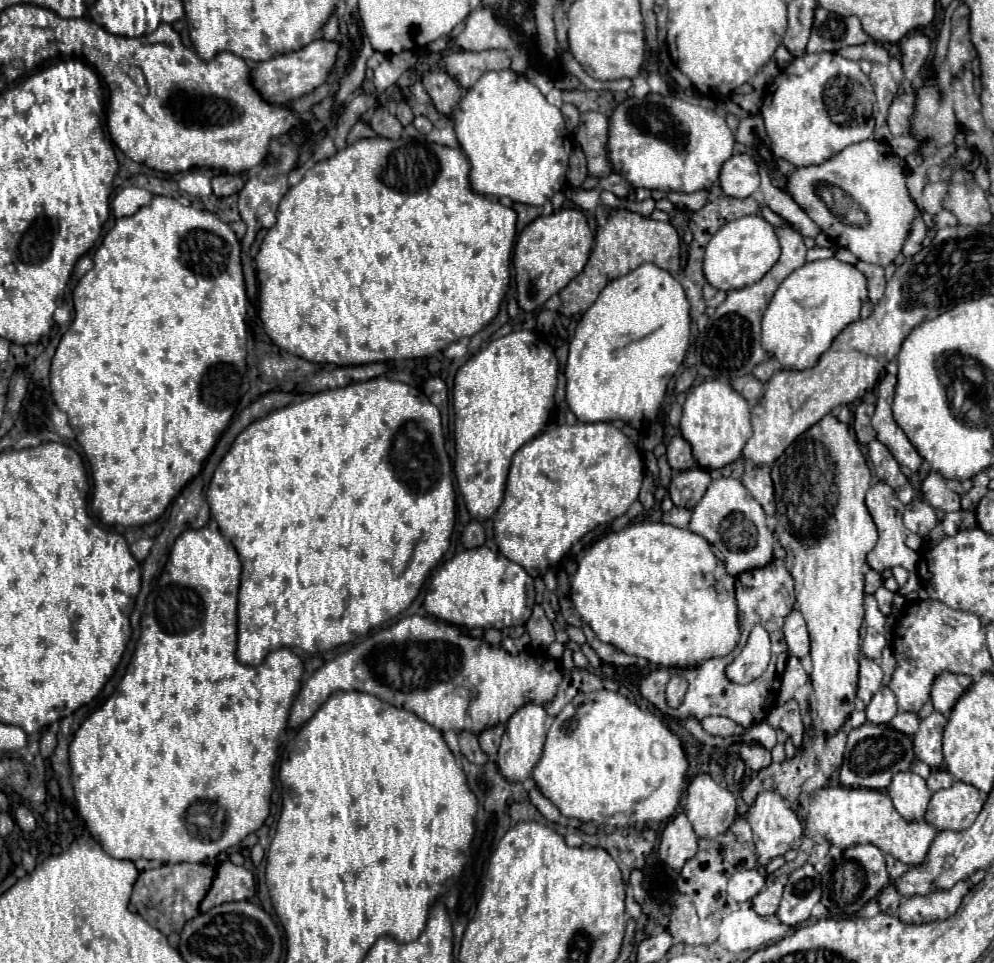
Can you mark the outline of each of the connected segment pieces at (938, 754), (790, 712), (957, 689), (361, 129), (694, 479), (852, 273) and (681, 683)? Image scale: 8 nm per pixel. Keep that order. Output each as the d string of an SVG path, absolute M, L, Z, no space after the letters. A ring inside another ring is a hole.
M932 712L928 718L920 720L918 732L912 736L914 742L914 756L922 762L926 762L932 770L940 768L944 758L942 758L942 728L946 724L946 718L938 712Z
M790 700L782 706L776 706L770 714L768 714L768 724L772 728L782 728L794 742L794 746L798 748L804 740L804 724L802 724L802 716L800 716L800 710L798 710L798 704L796 700Z
M940 672L934 678L932 690L930 690L930 702L934 710L948 716L952 710L952 704L962 696L962 692L970 686L970 682L972 682L970 676L962 676L954 672Z
M371 118L370 126L364 124L364 122L356 122L354 128L352 128L350 134L348 134L348 142L356 142L356 140L360 140L360 138L374 138L374 136L376 136L376 130ZM370 126L372 126L372 128L370 128Z
M696 468L696 470L686 470L686 472L680 472L672 478L672 484L670 484L670 498L674 502L676 508L694 508L694 504L704 496L704 488L708 488L710 484L710 474ZM684 490L690 490L690 498L684 496Z
M836 258L806 262L794 270L774 292L762 316L762 348L778 360L782 370L812 368L830 348L832 340L860 318L860 308L868 298L866 278L850 264Z
M670 676L670 680L666 682L665 697L668 706L676 708L680 706L684 694L686 694L686 688L688 688L688 682L684 676Z

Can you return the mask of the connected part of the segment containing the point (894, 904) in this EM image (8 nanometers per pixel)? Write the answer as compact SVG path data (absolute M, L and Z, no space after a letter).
M888 884L882 892L880 892L880 912L886 912L886 914L896 914L898 912L898 904L900 904L900 894L898 890L894 888L894 884Z

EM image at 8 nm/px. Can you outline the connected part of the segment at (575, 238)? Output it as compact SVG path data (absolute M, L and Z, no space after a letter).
M566 208L556 210L550 216L540 216L526 226L518 236L514 248L514 270L518 282L518 306L522 310L536 310L550 296L558 294L572 278L576 278L590 254L594 244L594 234L580 210Z

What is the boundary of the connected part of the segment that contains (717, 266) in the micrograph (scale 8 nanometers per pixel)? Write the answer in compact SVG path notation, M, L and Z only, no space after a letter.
M742 216L738 220L730 220L730 224L724 224L710 238L710 244L706 244L704 252L702 272L710 286L716 290L732 292L758 282L778 262L778 256L780 244L774 228L760 216Z

